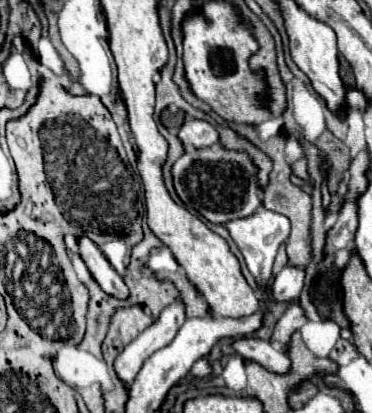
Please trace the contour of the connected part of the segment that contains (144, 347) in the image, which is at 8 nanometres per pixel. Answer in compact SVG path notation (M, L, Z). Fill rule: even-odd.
M175 300L173 304L169 304L159 320L155 324L151 324L145 332L141 332L115 360L115 370L117 376L131 386L139 368L143 366L143 360L147 360L147 356L151 356L151 352L163 348L163 344L169 344L175 338L175 332L181 328L185 320L185 304L181 300Z

